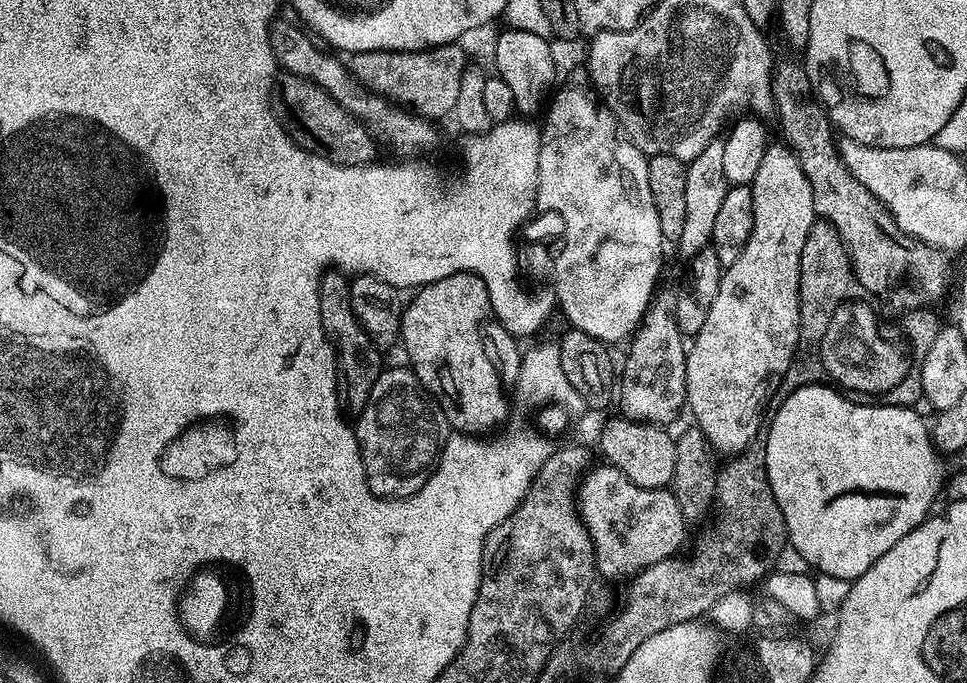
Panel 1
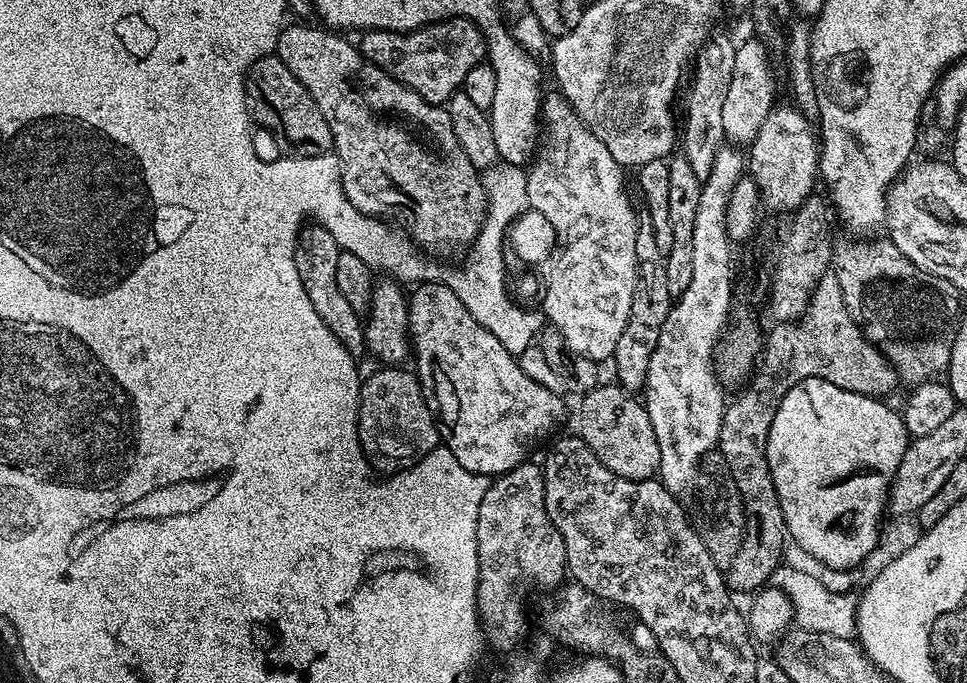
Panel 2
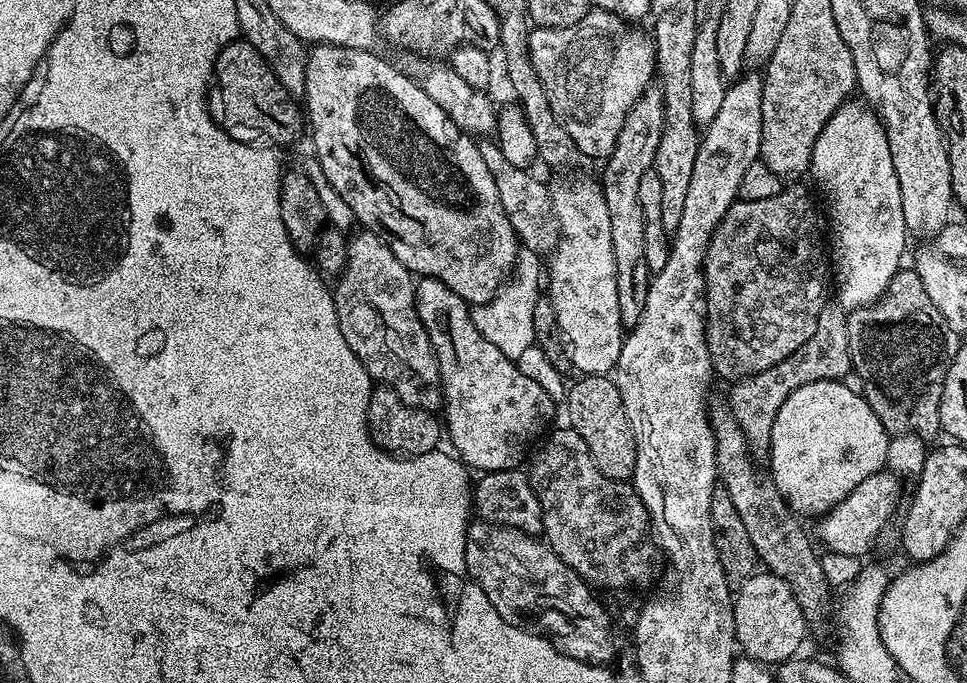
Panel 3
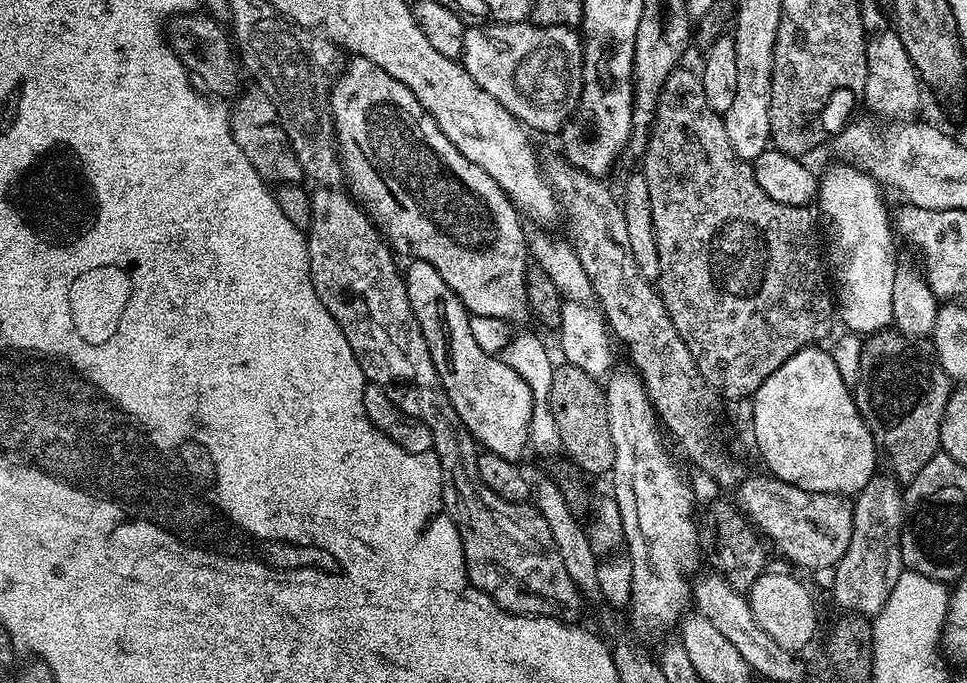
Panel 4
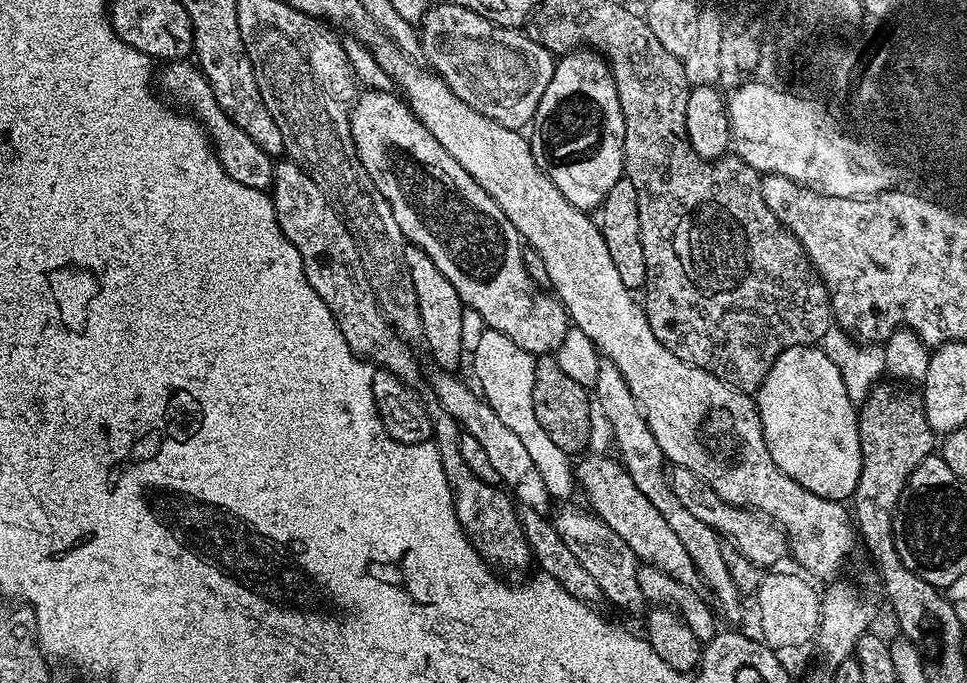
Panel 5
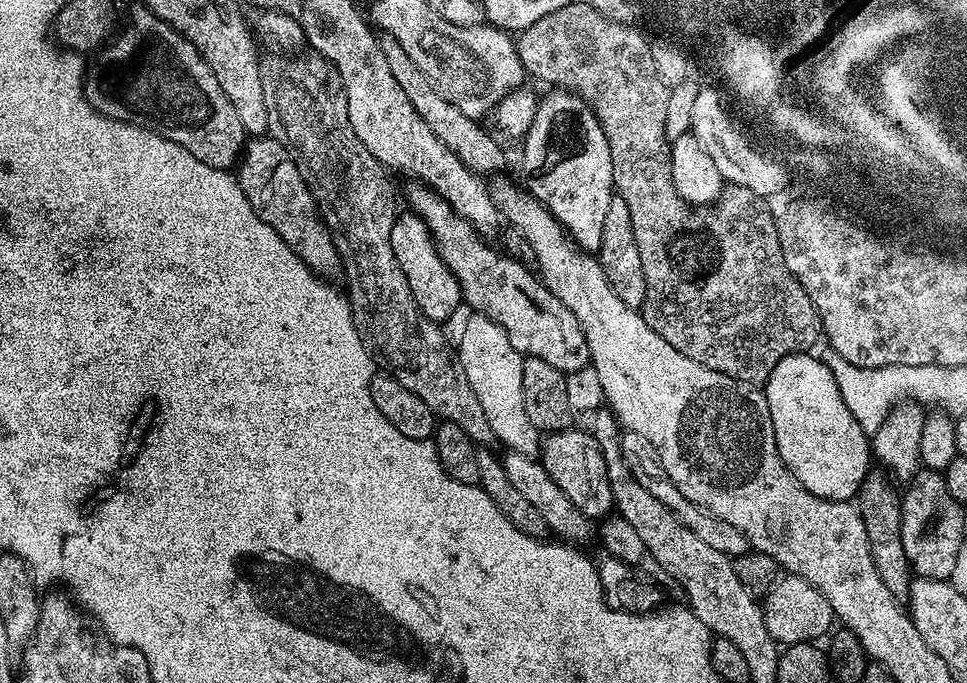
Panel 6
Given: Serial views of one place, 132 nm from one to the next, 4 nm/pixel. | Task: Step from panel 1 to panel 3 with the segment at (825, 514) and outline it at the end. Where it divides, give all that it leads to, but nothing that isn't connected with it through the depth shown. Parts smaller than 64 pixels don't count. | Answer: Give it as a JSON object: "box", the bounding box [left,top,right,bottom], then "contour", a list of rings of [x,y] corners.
{"box":[770,380,888,518],"contour":[[[823,380],[810,382],[794,390],[794,394],[790,394],[786,402],[782,402],[772,423],[770,475],[789,508],[804,518],[823,516],[835,504],[842,502],[846,494],[850,494],[850,490],[858,486],[858,482],[866,482],[866,478],[881,471],[888,462],[888,431],[882,426],[882,422],[878,422],[878,414],[874,414],[863,395],[846,385],[839,380]]]}

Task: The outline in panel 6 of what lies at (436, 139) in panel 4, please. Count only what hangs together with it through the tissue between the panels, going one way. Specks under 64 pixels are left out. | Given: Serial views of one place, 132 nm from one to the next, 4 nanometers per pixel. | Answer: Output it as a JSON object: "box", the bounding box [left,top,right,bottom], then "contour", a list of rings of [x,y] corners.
{"box":[407,182,590,373],"contour":[[[419,182],[411,185],[408,192],[407,207],[426,222],[426,226],[432,235],[434,246],[446,262],[446,266],[454,274],[454,278],[460,283],[460,295],[463,303],[471,306],[473,313],[490,318],[506,330],[506,338],[510,338],[510,346],[518,350],[521,356],[533,356],[542,358],[542,362],[550,362],[550,366],[557,368],[559,372],[571,373],[582,370],[590,364],[586,338],[582,334],[582,326],[574,314],[570,314],[567,306],[544,285],[543,280],[529,265],[520,264],[514,258],[504,255],[499,247],[491,248],[484,244],[485,237],[477,232],[476,227],[466,218],[462,218],[439,194]]]}

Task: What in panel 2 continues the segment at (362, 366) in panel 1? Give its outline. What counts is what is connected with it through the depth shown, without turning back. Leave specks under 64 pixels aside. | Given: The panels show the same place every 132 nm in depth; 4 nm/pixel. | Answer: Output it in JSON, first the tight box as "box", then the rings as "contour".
{"box":[294,222,366,358],"contour":[[[308,222],[301,227],[296,235],[296,249],[294,250],[294,266],[298,266],[298,278],[306,290],[306,298],[310,298],[310,306],[318,310],[318,318],[330,326],[330,330],[338,342],[354,358],[365,355],[366,341],[364,339],[364,324],[361,313],[338,290],[337,265],[342,249],[334,238],[334,234],[327,232],[321,224]]]}

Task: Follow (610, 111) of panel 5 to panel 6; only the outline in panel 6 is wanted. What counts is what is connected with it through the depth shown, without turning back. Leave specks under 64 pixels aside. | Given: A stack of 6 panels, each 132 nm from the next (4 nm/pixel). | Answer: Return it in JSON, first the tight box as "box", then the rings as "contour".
{"box":[522,90,614,253],"contour":[[[548,90],[545,96],[539,97],[536,105],[536,113],[532,119],[532,125],[528,127],[528,133],[522,137],[524,144],[524,176],[528,179],[526,183],[527,191],[532,193],[534,199],[542,202],[550,211],[553,218],[562,225],[564,231],[572,237],[572,241],[576,243],[577,248],[589,253],[599,253],[600,243],[602,242],[602,225],[606,219],[606,209],[610,207],[610,198],[614,194],[612,186],[612,155],[610,154],[610,146],[606,142],[606,134],[602,130],[602,126],[598,122],[598,118],[594,114],[594,110],[580,96],[575,96],[573,92],[565,92],[563,90]]]}

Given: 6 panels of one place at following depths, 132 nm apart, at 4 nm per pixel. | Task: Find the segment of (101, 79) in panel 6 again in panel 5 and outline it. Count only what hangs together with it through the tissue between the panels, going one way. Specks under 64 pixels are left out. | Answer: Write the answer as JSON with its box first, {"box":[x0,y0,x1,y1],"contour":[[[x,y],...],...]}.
{"box":[158,60,274,192],"contour":[[[173,60],[163,65],[164,73],[159,73],[158,84],[164,87],[163,95],[177,109],[191,114],[202,125],[208,134],[212,145],[212,151],[216,153],[218,162],[234,182],[242,182],[242,186],[250,186],[259,192],[268,192],[272,187],[272,169],[274,167],[273,157],[258,146],[258,142],[250,139],[250,134],[246,134],[231,118],[218,106],[218,98],[214,98],[214,90],[210,82],[200,71],[195,63],[188,60]]]}

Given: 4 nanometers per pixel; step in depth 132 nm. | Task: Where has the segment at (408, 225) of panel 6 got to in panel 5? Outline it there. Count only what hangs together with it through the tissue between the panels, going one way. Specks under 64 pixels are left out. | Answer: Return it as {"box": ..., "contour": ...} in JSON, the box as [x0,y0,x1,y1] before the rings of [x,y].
{"box":[404,247,465,370],"contour":[[[406,247],[404,267],[410,270],[410,282],[414,282],[414,294],[418,294],[418,314],[422,337],[428,343],[428,350],[444,370],[455,369],[464,352],[462,346],[462,314],[465,306],[458,298],[458,290],[446,282],[446,274],[434,266],[430,257],[421,248]]]}

